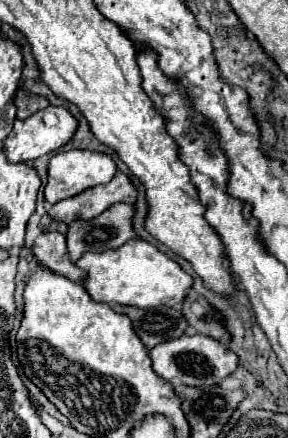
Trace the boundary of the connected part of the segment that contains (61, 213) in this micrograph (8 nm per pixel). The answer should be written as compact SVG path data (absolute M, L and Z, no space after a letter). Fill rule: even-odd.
M116 172L116 176L108 184L88 188L86 192L74 196L74 198L66 198L66 200L52 204L48 214L50 214L50 218L66 222L66 224L70 224L74 220L90 220L118 202L134 204L136 194L138 192L136 192L134 184L130 182L130 178L124 172Z

